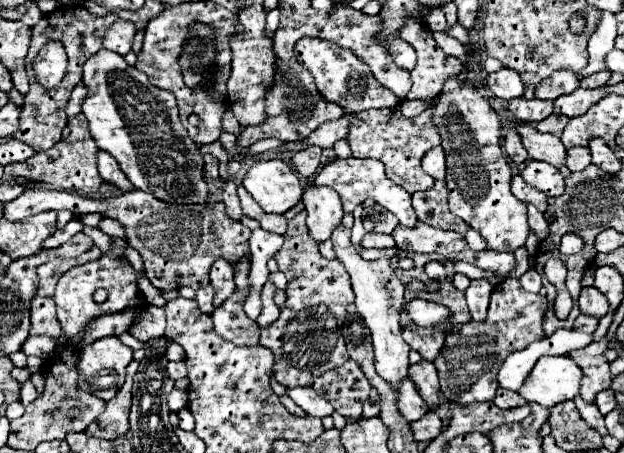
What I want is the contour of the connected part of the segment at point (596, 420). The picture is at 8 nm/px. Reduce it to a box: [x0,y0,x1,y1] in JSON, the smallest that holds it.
[575,396,607,436]

